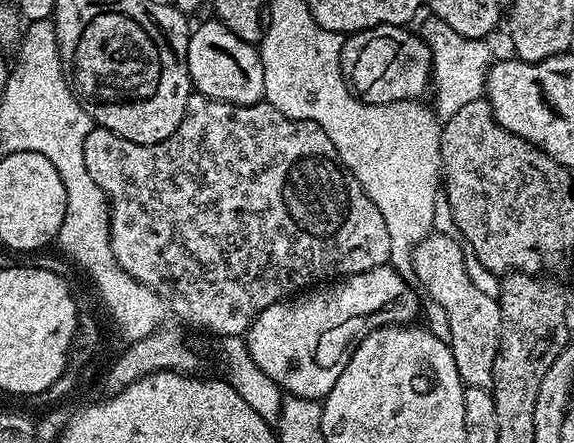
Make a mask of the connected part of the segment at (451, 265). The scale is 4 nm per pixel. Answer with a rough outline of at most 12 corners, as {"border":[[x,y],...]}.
{"border":[[454,235],[416,245],[413,276],[448,313],[463,384],[489,388],[497,299],[472,285]]}

